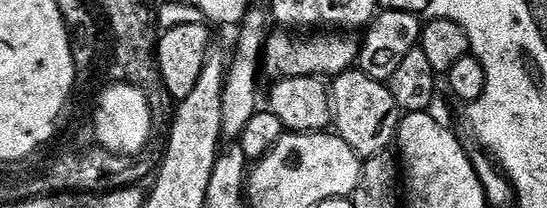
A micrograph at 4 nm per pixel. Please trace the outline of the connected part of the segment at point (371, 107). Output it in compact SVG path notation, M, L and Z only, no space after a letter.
M351 67L331 78L330 96L334 132L337 137L350 143L361 159L377 156L395 142L402 110L385 82L371 78L359 67Z

